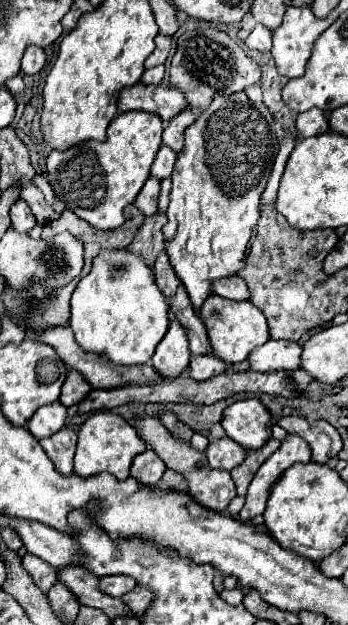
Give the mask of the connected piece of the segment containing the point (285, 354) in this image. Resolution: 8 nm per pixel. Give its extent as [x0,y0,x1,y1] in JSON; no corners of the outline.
[249,340,301,372]

